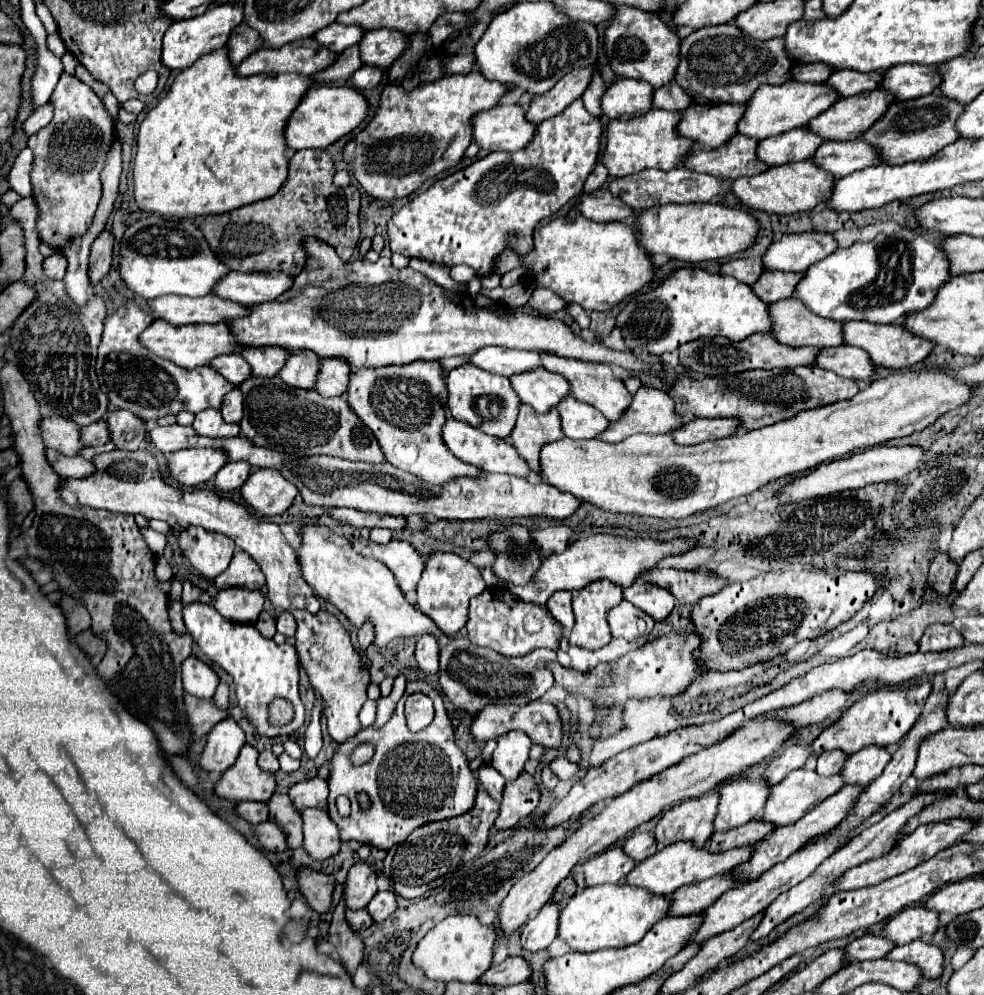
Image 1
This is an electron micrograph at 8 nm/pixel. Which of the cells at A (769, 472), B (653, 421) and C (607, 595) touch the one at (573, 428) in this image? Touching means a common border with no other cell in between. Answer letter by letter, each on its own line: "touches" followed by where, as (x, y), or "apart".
A: touches (580, 439)
B: touches (603, 430)
C: apart

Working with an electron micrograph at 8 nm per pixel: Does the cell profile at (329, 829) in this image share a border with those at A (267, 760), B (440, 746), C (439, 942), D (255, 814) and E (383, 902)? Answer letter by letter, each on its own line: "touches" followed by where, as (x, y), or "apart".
A: apart
B: touches (335, 823)
C: apart
D: apart
E: apart

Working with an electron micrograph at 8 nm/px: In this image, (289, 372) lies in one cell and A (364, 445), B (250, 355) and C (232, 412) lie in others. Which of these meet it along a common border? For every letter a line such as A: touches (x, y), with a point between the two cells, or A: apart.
A: touches (292, 385)
B: touches (283, 364)
C: apart

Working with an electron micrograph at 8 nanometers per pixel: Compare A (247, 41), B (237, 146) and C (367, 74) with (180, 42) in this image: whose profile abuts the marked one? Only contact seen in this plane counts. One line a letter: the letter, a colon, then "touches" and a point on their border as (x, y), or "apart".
A: touches (231, 32)
B: touches (202, 57)
C: apart

